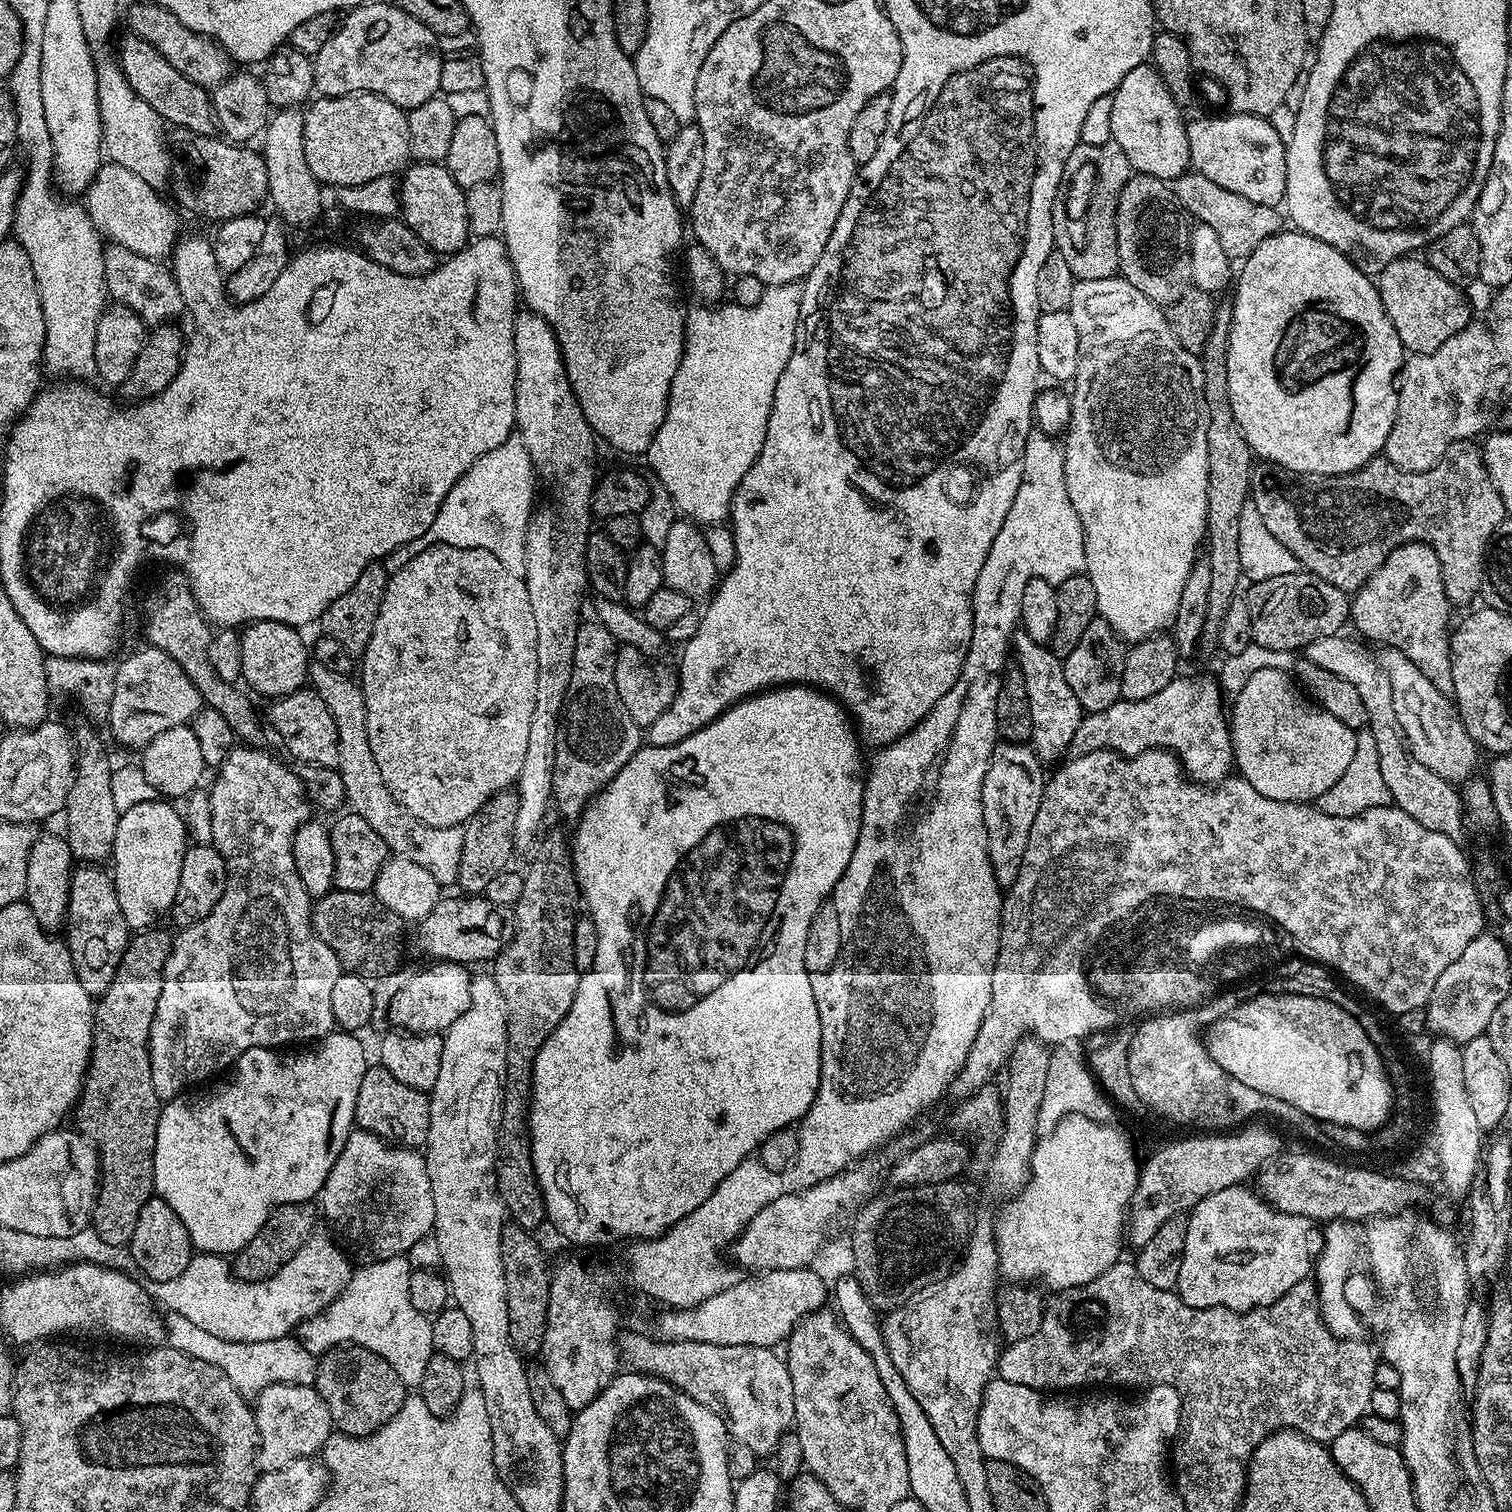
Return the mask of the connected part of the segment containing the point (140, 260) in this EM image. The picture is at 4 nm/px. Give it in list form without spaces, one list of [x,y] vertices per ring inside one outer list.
[[[113,243],[104,249],[104,282],[109,297],[127,304],[130,310],[143,318],[145,325],[160,326],[165,323],[168,312],[185,307],[184,297],[178,290],[176,279],[167,263],[151,256],[134,254],[134,250]]]

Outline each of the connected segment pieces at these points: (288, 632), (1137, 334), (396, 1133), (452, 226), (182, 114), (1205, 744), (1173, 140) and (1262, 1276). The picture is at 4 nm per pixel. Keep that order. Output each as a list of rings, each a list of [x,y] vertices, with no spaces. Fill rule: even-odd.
[[[257,620],[240,632],[242,650],[240,674],[243,683],[257,697],[289,696],[305,687],[310,676],[310,648],[308,644],[304,645],[303,638],[296,632],[299,631],[293,625],[283,624],[277,620]]]
[[[1119,275],[1110,278],[1098,278],[1097,280],[1076,280],[1073,286],[1073,294],[1070,296],[1069,306],[1066,309],[1074,320],[1074,327],[1078,336],[1078,362],[1077,372],[1074,383],[1070,388],[1070,399],[1072,401],[1072,413],[1068,419],[1066,435],[1063,437],[1064,445],[1064,465],[1066,466],[1066,490],[1070,494],[1070,502],[1074,506],[1074,510],[1078,514],[1078,518],[1082,522],[1082,530],[1084,531],[1084,553],[1086,554],[1086,562],[1084,567],[1086,575],[1094,586],[1094,594],[1096,595],[1096,610],[1099,619],[1104,620],[1111,628],[1113,628],[1125,642],[1143,642],[1150,640],[1154,636],[1167,633],[1169,629],[1175,625],[1176,615],[1178,614],[1178,604],[1182,602],[1182,594],[1186,590],[1186,582],[1192,576],[1192,569],[1196,567],[1196,561],[1202,552],[1202,545],[1206,540],[1207,533],[1207,486],[1208,486],[1208,468],[1207,468],[1207,424],[1208,424],[1208,403],[1206,402],[1206,390],[1202,386],[1202,366],[1197,356],[1190,354],[1186,350],[1182,350],[1182,346],[1178,346],[1178,342],[1174,338],[1174,334],[1168,325],[1168,317],[1165,309],[1161,305],[1154,303],[1150,298],[1146,298],[1146,294],[1142,294],[1142,290],[1138,290],[1134,286],[1130,286],[1130,282],[1121,278]]]
[[[369,1066],[364,1072],[362,1086],[358,1086],[355,1123],[363,1131],[372,1132],[375,1136],[381,1137],[397,1146],[419,1149],[428,1141],[428,1131],[430,1130],[428,1096],[423,1091],[412,1089],[410,1086],[396,1081],[387,1069],[381,1066]]]
[[[416,162],[403,173],[403,176],[404,181],[402,179],[399,181],[398,191],[399,211],[402,213],[404,223],[408,224],[410,230],[422,238],[422,242],[437,254],[462,251],[470,240],[465,189],[460,188],[458,182],[454,182],[454,178],[443,163]]]
[[[122,36],[118,40],[120,68],[126,74],[130,86],[160,115],[161,121],[188,131],[211,133],[214,128],[214,113],[209,89],[178,74],[178,70],[174,70],[174,66],[170,66],[170,62],[166,62],[166,58],[162,58],[162,54],[158,54],[158,50],[154,50],[154,46],[146,43],[141,36]]]
[[[1208,676],[1202,680],[1177,678],[1150,698],[1121,698],[1106,710],[1085,715],[1080,721],[1079,735],[1092,736],[1093,749],[1118,752],[1125,758],[1149,750],[1175,752],[1183,771],[1193,781],[1215,786],[1234,768],[1232,733],[1226,708],[1224,712],[1224,699],[1225,693],[1213,677],[1212,680]]]
[[[1145,62],[1134,66],[1134,70],[1130,70],[1126,78],[1122,78],[1122,82],[1111,96],[1113,98],[1110,117],[1111,143],[1122,146],[1122,154],[1126,154],[1130,166],[1139,175],[1153,176],[1171,182],[1189,171],[1192,159],[1185,113],[1174,102],[1174,98],[1170,98],[1170,90],[1166,90],[1162,74],[1158,74],[1158,70],[1153,68],[1151,63]]]
[[[1242,1186],[1220,1190],[1202,1201],[1198,1201],[1187,1213],[1186,1250],[1182,1254],[1182,1270],[1178,1274],[1178,1282],[1175,1286],[1175,1291],[1186,1306],[1191,1308],[1224,1308],[1227,1312],[1251,1312],[1254,1308],[1264,1308],[1267,1304],[1273,1304],[1275,1300],[1282,1298],[1290,1290],[1294,1290],[1294,1286],[1298,1286],[1298,1282],[1307,1280],[1313,1275],[1315,1262],[1324,1245],[1324,1234],[1318,1227],[1317,1221],[1310,1219],[1310,1217],[1282,1213],[1259,1195],[1253,1194],[1251,1196],[1245,1190],[1246,1188]]]

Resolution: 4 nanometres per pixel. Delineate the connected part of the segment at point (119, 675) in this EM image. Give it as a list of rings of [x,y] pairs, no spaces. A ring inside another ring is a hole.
[[[146,646],[117,663],[114,694],[106,719],[115,740],[124,746],[143,749],[163,729],[189,723],[204,703],[181,664],[165,651]]]

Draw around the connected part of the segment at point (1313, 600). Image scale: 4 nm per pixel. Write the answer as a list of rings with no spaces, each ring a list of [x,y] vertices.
[[[1299,570],[1284,577],[1270,578],[1268,581],[1253,583],[1246,593],[1250,606],[1250,626],[1252,642],[1266,646],[1266,650],[1282,650],[1293,654],[1306,650],[1314,642],[1327,636],[1335,636],[1340,628],[1350,620],[1349,593],[1330,586],[1312,572]]]

